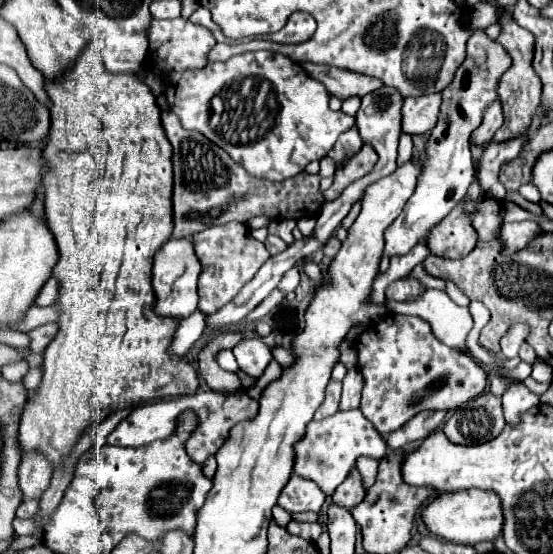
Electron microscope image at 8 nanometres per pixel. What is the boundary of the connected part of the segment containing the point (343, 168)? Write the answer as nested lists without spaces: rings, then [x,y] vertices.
[[[363,144],[361,150],[355,156],[351,156],[347,162],[337,166],[335,176],[333,176],[333,184],[323,194],[325,202],[333,202],[351,182],[355,182],[355,180],[363,178],[365,174],[369,174],[373,170],[375,162],[377,162],[377,154],[375,154],[373,146],[371,144]]]

